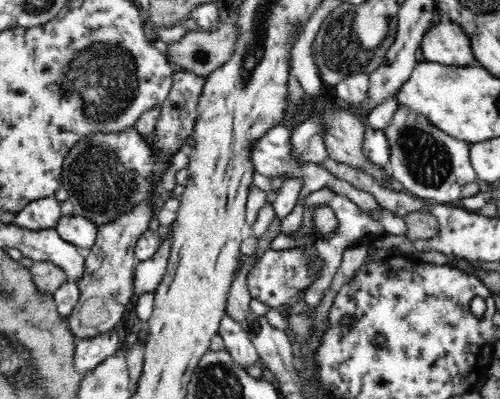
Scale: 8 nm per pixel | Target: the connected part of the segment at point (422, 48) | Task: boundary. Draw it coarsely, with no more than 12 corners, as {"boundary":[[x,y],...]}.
{"boundary":[[436,21],[417,49],[422,62],[476,66],[468,36]]}

